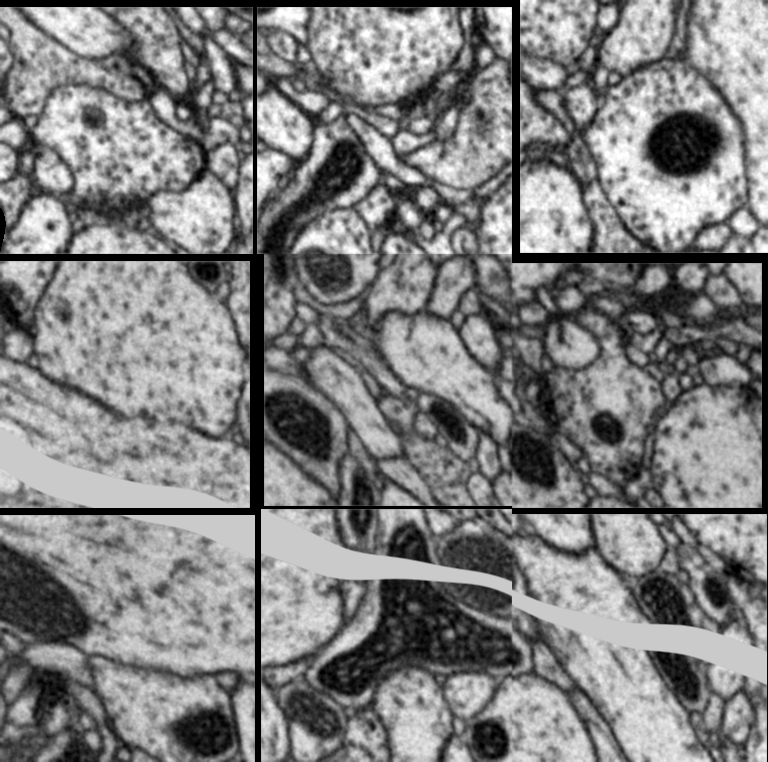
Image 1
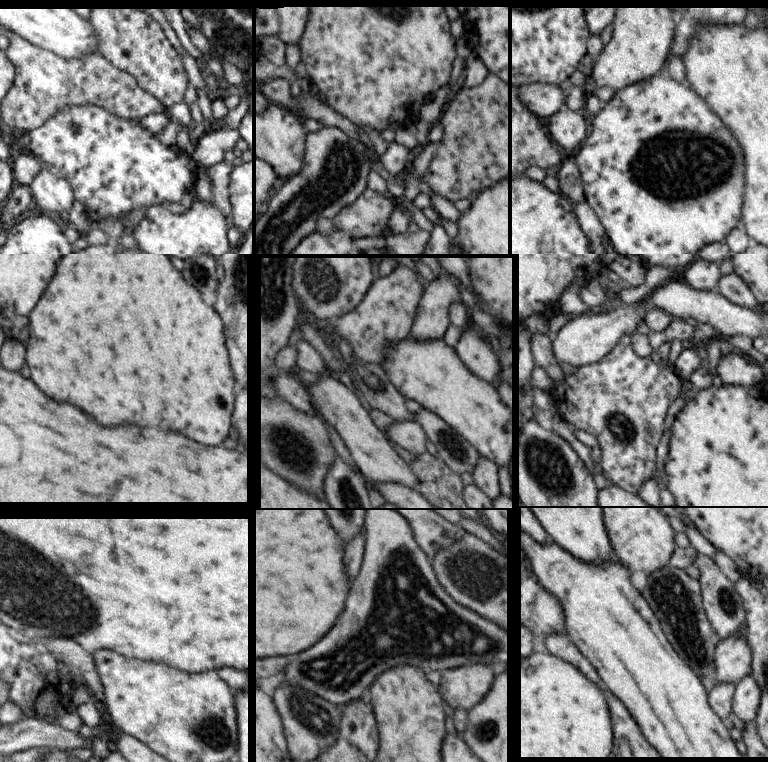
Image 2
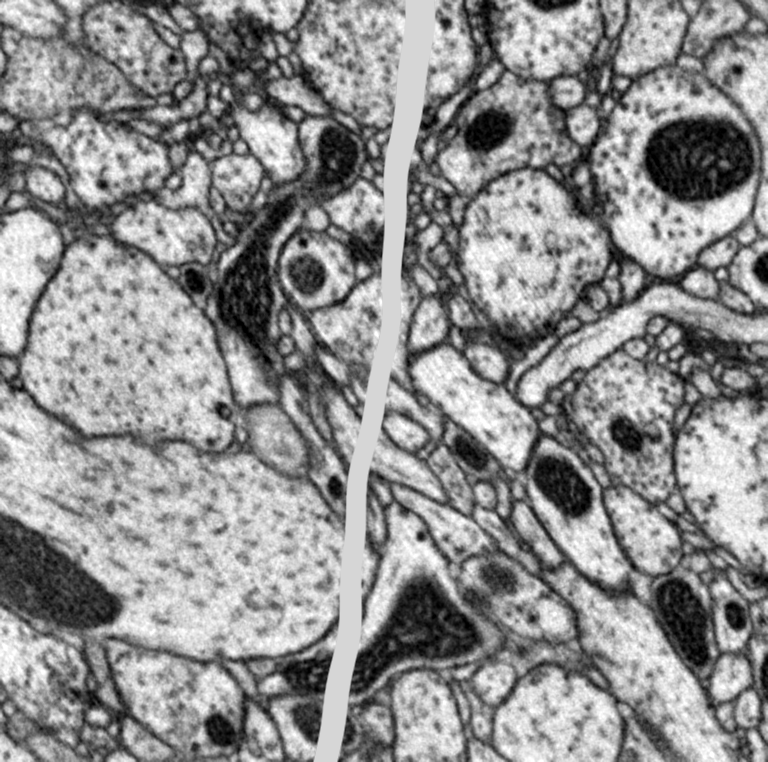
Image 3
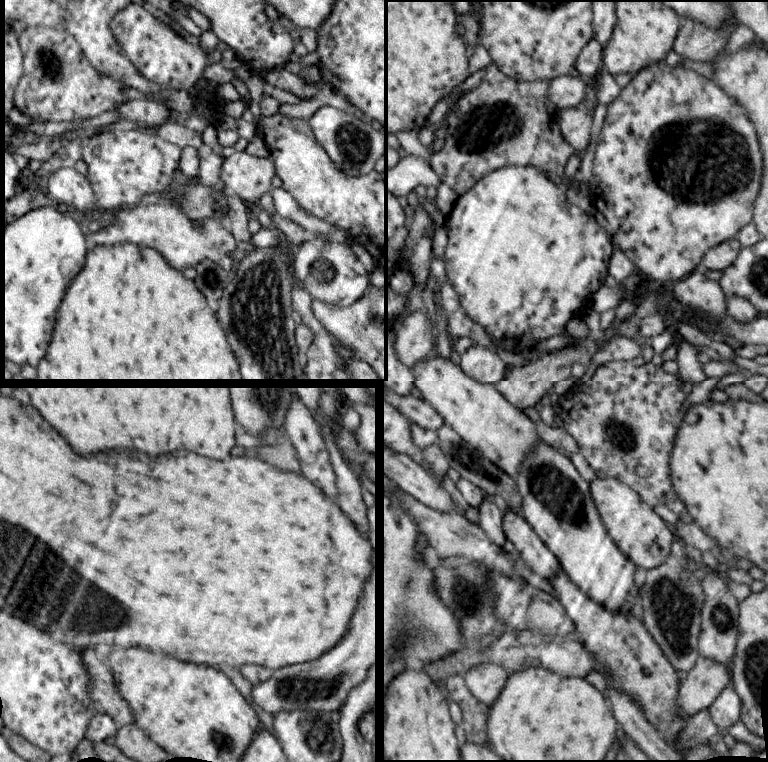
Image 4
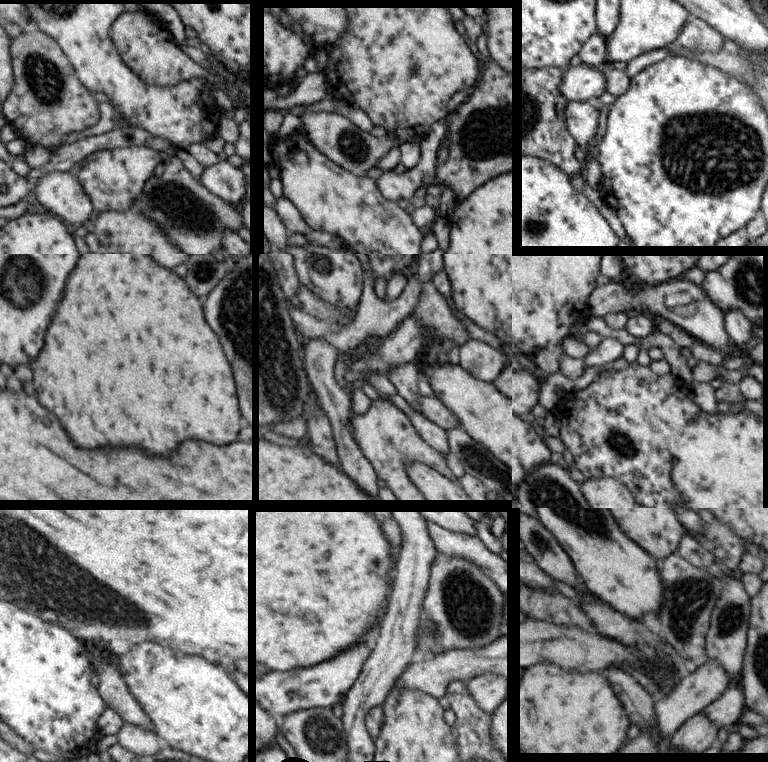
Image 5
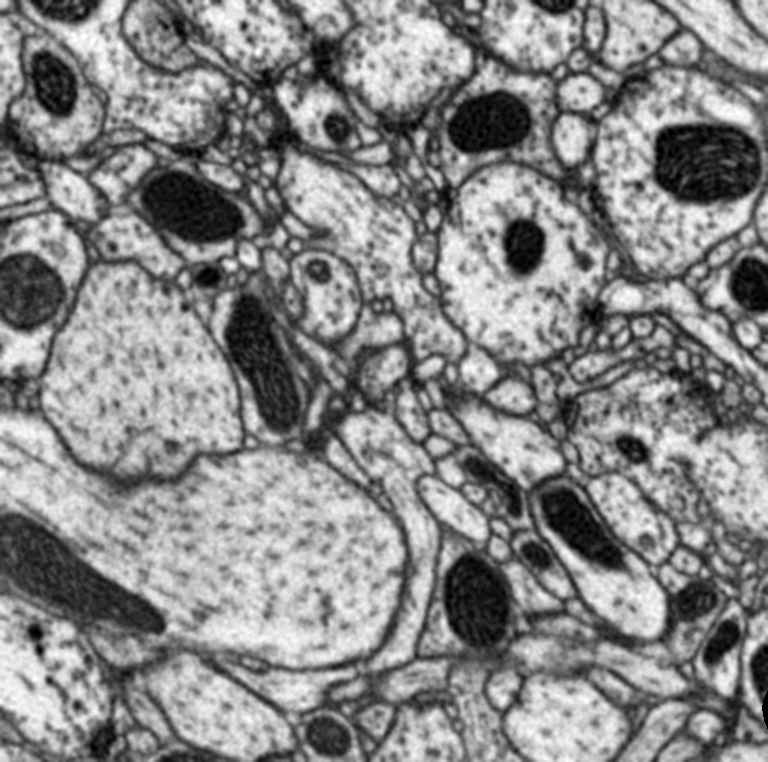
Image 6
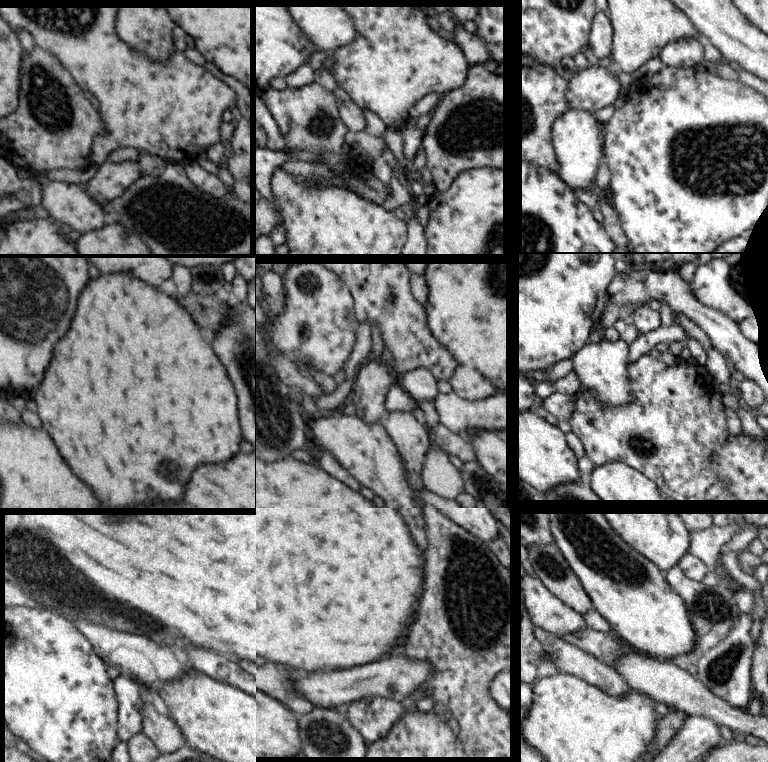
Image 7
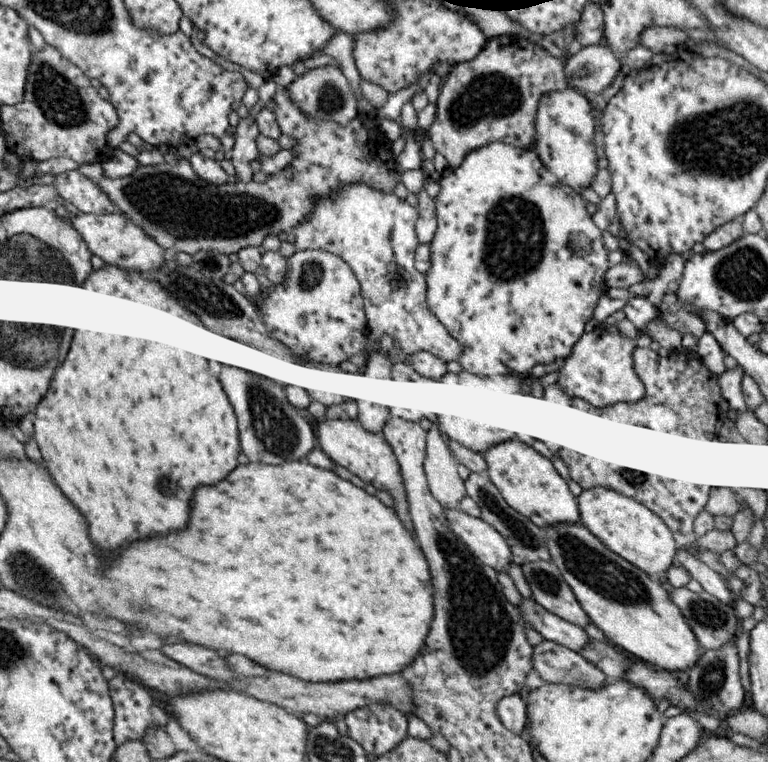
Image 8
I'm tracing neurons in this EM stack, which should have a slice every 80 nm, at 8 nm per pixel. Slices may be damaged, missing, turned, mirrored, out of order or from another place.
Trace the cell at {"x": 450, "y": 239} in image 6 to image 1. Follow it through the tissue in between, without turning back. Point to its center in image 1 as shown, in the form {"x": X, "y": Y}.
{"x": 536, "y": 224}

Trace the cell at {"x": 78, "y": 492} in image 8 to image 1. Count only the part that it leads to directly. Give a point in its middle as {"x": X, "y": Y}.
{"x": 122, "y": 321}

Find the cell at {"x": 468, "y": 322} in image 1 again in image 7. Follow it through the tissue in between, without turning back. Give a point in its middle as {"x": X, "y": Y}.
{"x": 468, "y": 384}

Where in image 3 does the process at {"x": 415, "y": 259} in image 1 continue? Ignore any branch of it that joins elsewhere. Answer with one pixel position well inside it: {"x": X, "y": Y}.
{"x": 358, "y": 330}

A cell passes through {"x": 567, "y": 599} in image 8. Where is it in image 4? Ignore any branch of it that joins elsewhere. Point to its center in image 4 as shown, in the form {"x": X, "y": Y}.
{"x": 529, "y": 548}

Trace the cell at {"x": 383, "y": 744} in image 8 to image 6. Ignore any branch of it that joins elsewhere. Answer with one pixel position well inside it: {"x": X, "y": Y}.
{"x": 376, "y": 720}

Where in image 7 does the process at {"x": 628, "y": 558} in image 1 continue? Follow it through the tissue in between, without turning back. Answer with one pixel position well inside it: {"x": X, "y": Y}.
{"x": 643, "y": 522}

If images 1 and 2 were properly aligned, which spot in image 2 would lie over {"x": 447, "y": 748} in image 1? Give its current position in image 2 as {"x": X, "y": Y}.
{"x": 438, "y": 741}

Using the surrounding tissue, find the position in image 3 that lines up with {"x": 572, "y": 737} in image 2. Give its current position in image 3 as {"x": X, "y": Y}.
{"x": 577, "y": 744}

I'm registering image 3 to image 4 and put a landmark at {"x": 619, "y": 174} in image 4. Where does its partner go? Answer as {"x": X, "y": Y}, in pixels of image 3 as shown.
{"x": 624, "y": 174}

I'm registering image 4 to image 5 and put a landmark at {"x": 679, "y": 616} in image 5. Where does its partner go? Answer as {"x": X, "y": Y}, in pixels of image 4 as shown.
{"x": 671, "y": 622}

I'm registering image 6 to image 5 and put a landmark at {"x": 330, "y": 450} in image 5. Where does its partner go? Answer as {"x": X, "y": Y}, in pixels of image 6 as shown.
{"x": 328, "y": 458}

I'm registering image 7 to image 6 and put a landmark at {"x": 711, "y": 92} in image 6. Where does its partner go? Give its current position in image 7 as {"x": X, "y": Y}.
{"x": 720, "y": 90}

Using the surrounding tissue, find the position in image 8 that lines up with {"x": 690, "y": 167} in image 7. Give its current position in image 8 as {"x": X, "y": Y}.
{"x": 685, "y": 151}

